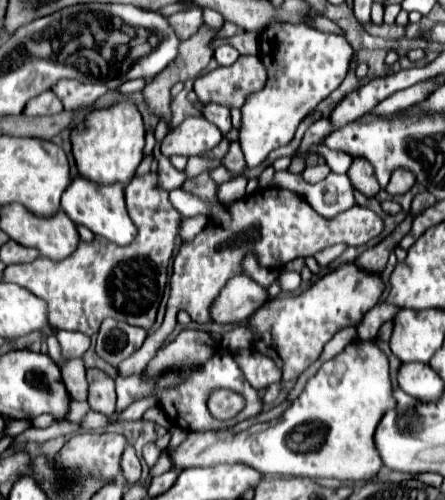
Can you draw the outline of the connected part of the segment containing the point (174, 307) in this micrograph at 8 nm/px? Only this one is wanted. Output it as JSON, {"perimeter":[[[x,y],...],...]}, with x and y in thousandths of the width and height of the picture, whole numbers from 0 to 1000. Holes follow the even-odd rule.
{"perimeter":[[[472,340],[454,344],[440,356],[427,356],[409,368],[409,380],[445,392],[472,408],[463,456],[427,484],[409,484],[387,528],[382,556],[382,600],[373,632],[396,652],[396,632],[404,620],[427,624],[427,636],[445,648],[472,644],[467,616],[490,592],[499,572],[530,548],[548,548],[544,520],[557,504],[575,508],[589,536],[634,536],[661,516],[706,512],[710,504],[746,492],[813,492],[827,480],[845,476],[863,448],[849,428],[822,416],[787,416],[746,440],[719,432],[697,408],[674,396],[665,384],[638,376],[589,376],[575,388],[539,396],[517,408],[499,408],[488,392],[490,368],[472,356]],[[463,632],[463,640],[458,640]]]}

